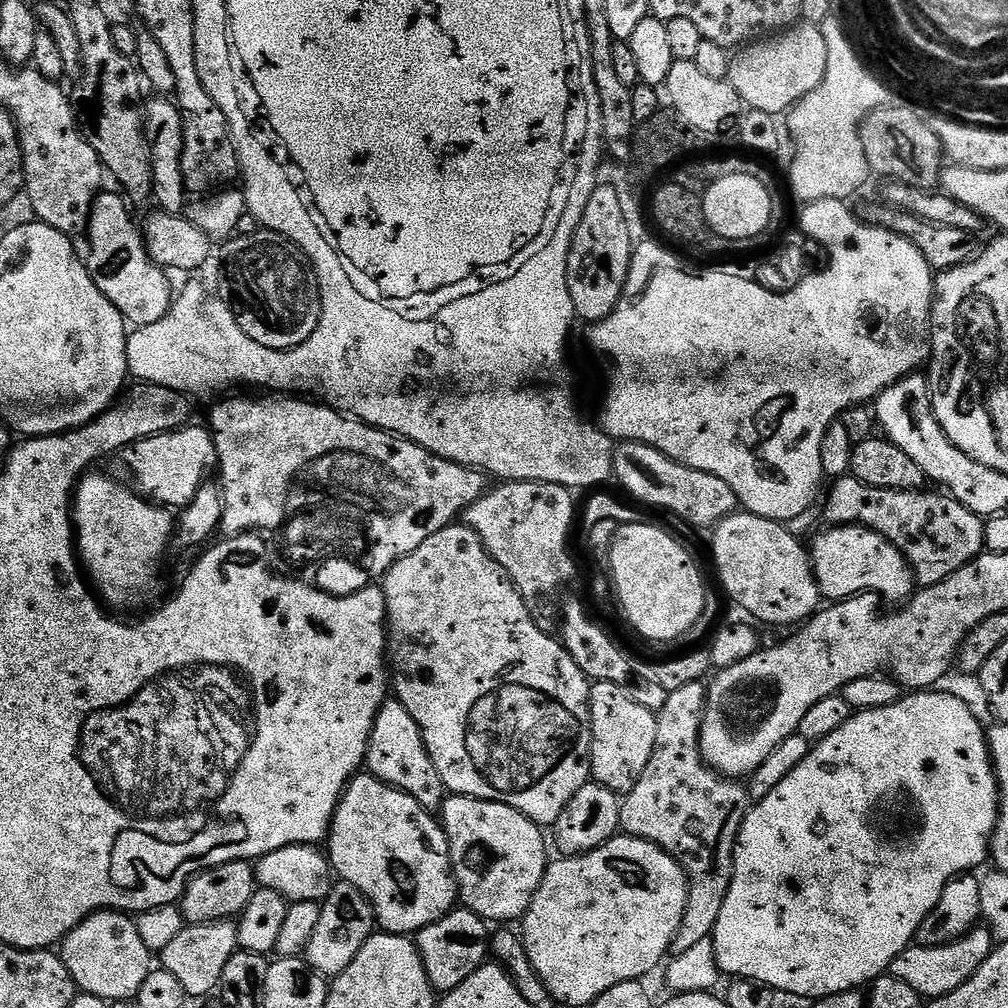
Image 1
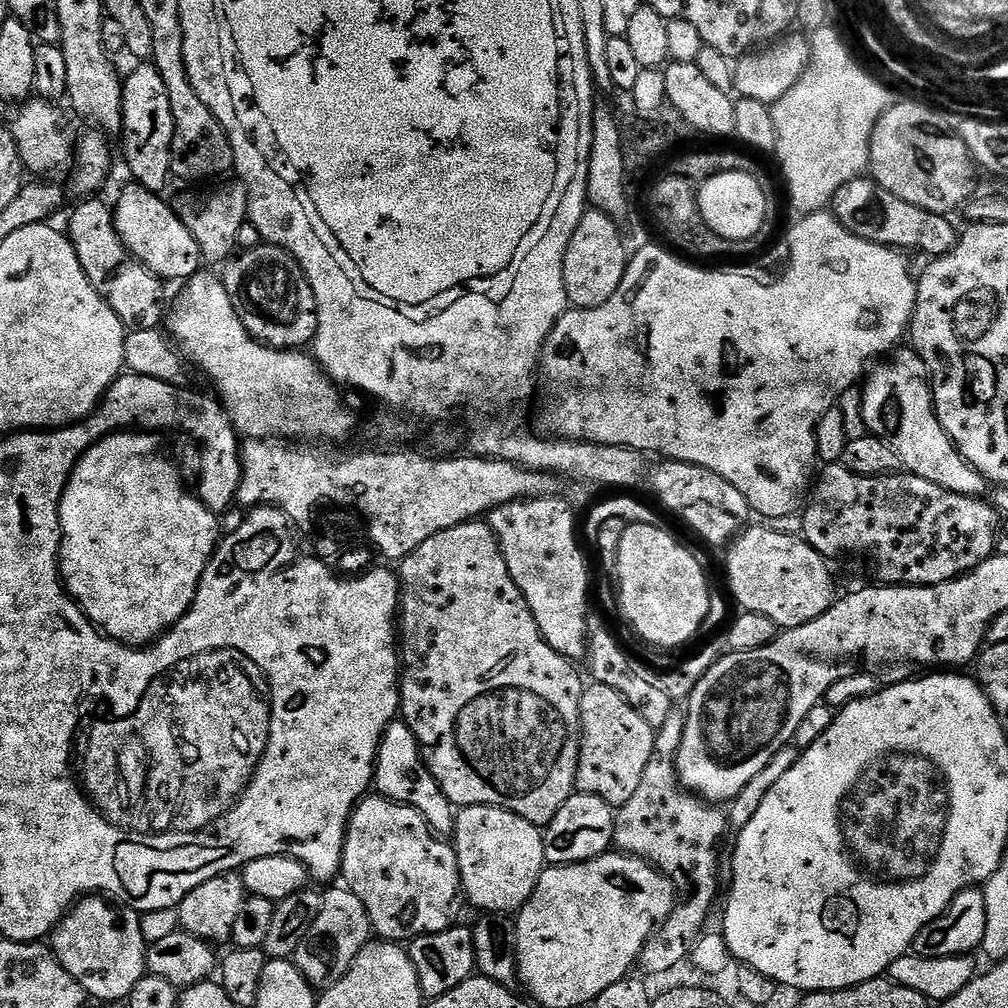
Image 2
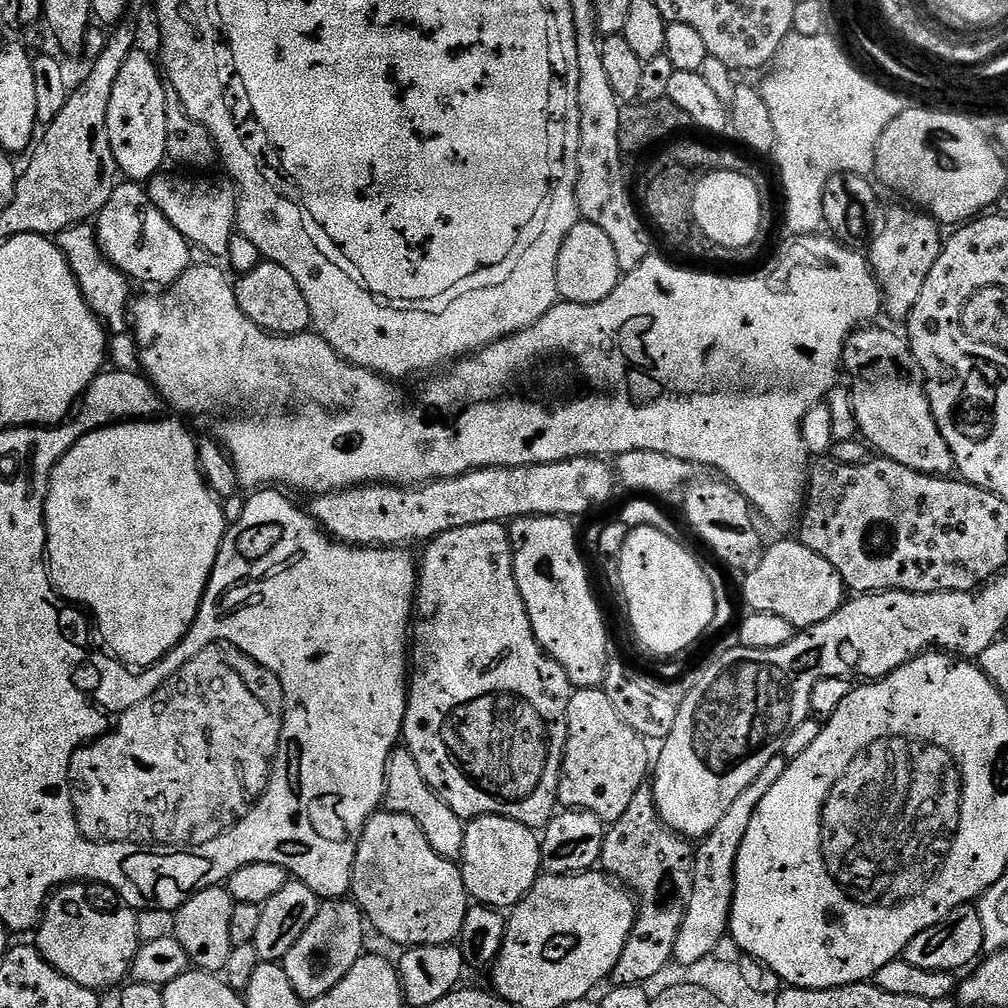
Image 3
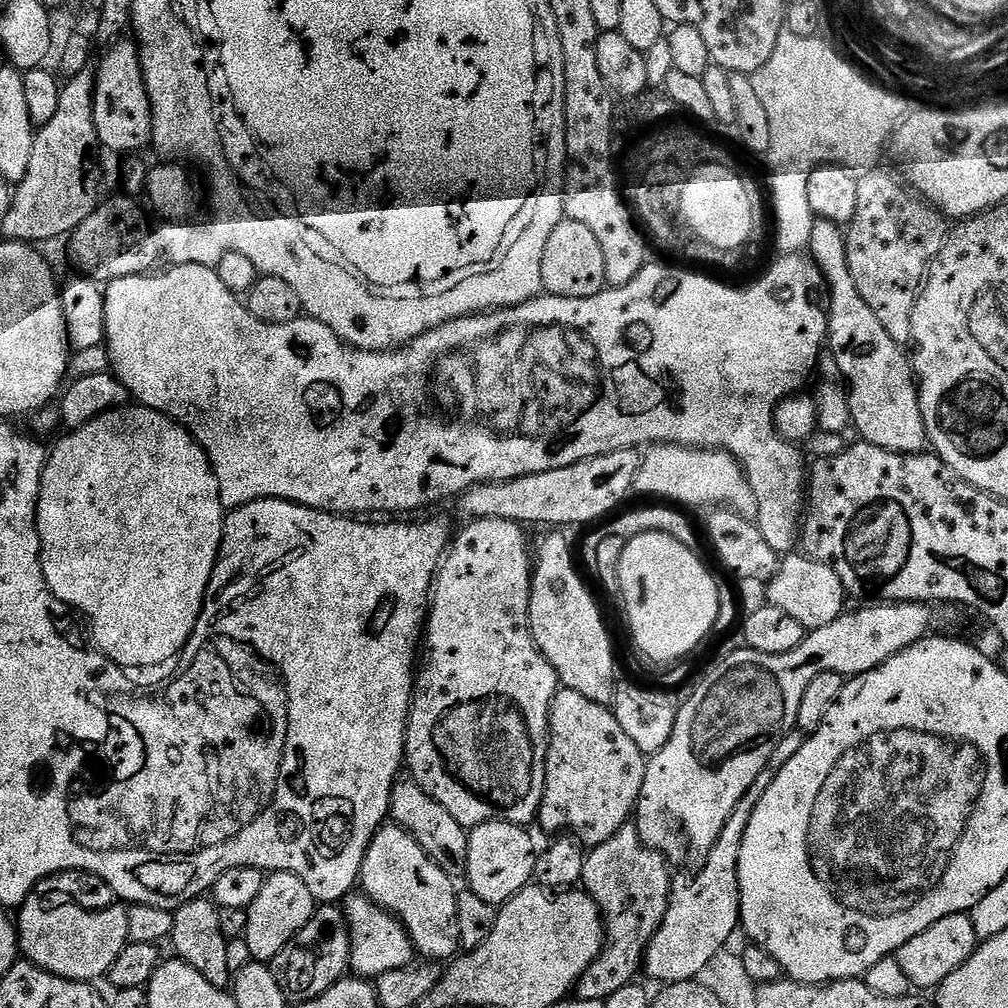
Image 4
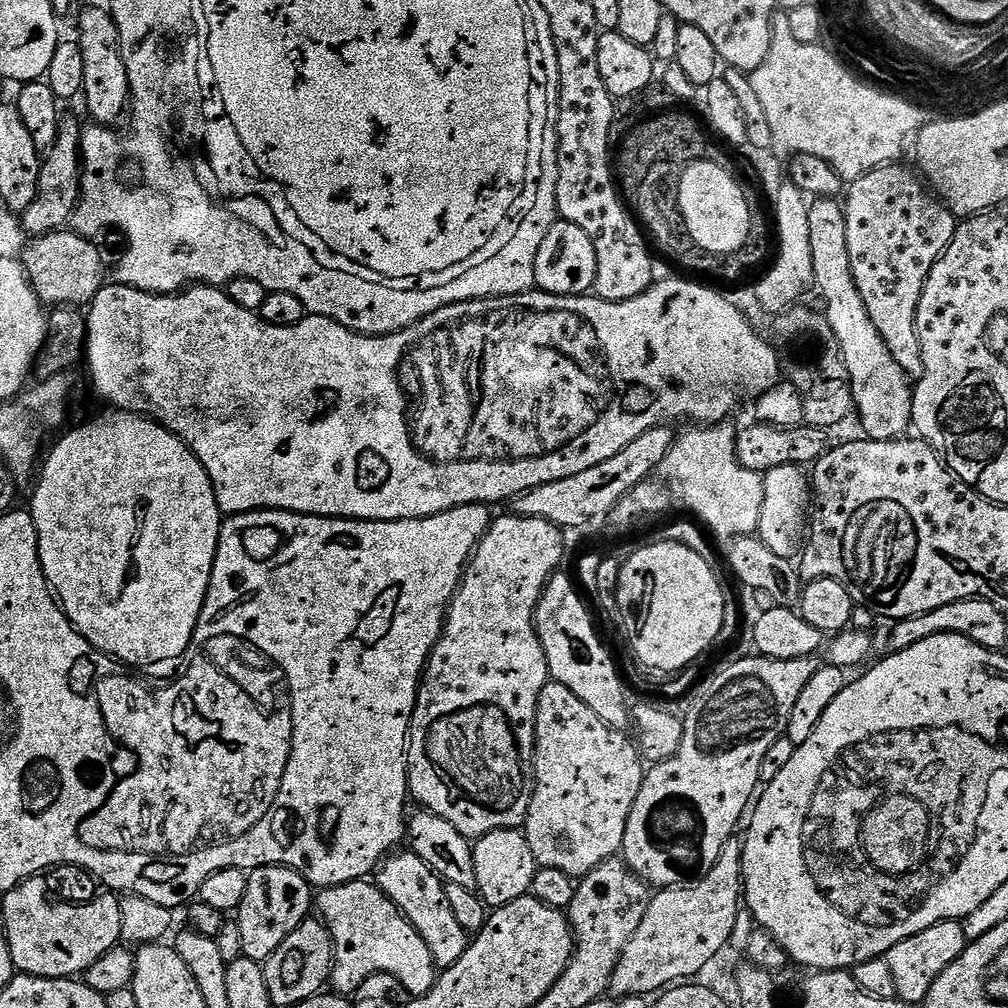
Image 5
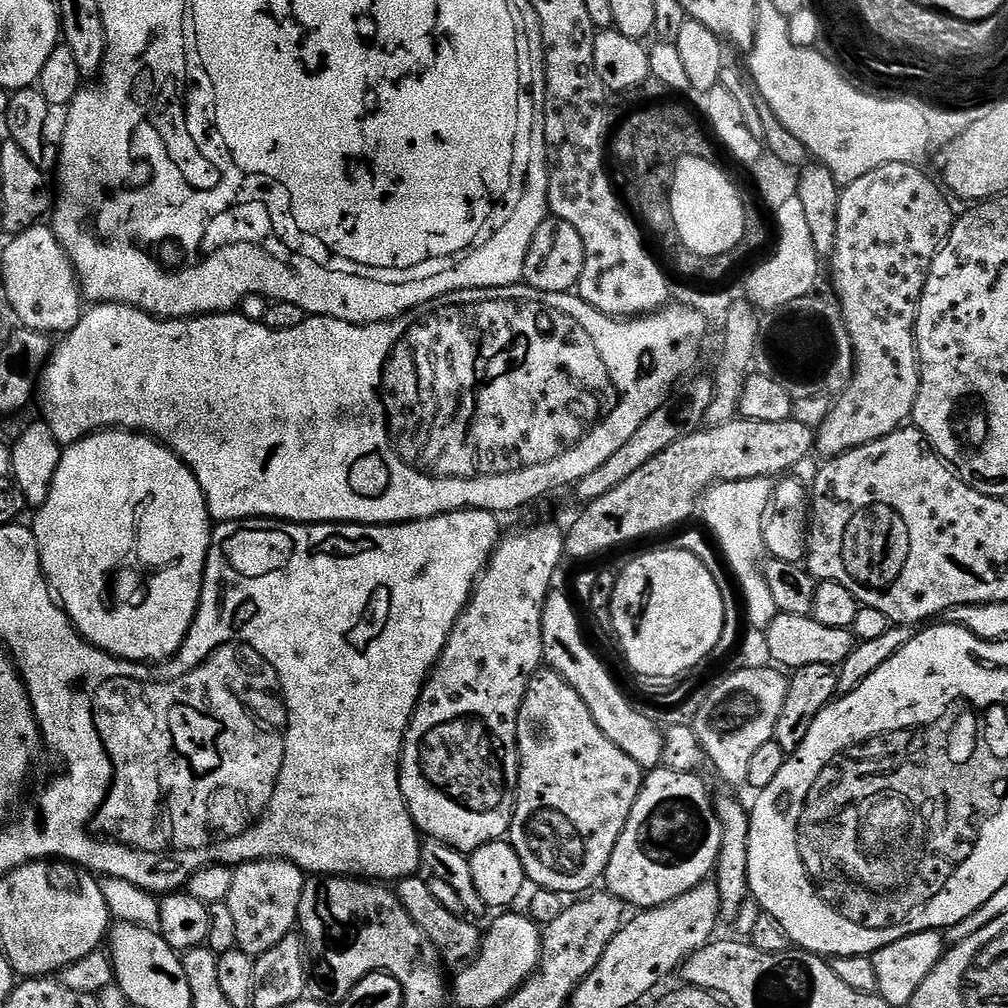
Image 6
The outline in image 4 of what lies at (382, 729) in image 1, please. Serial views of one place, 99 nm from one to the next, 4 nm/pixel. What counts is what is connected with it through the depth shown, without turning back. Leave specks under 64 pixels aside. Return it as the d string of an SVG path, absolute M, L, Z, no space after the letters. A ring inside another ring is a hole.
M397 779L392 788L388 811L391 823L397 828L405 828L418 842L418 846L422 846L425 854L445 872L455 874L459 868L461 871L462 866L467 865L469 829L463 828L458 818L453 818L450 810L446 810L446 806L434 802L434 798L430 798L430 794L426 794L426 790L422 790L422 786L418 786L415 780Z

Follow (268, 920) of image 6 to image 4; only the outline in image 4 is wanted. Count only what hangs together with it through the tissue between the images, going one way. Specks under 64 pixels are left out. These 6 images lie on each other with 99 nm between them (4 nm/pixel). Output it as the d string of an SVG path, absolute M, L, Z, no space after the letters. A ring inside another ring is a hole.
M273 872L267 877L254 902L248 909L246 918L246 930L243 940L246 946L250 946L250 954L253 961L271 962L276 959L287 944L295 938L298 930L310 922L315 914L318 902L310 894L306 882L289 872Z

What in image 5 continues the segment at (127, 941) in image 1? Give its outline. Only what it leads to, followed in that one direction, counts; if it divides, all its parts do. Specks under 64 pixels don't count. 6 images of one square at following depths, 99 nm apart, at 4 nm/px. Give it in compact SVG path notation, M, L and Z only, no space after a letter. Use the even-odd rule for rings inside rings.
M61 866L39 876L31 876L14 890L3 893L2 900L2 927L8 935L8 953L12 955L13 969L25 976L45 976L55 980L79 977L87 968L94 966L94 962L98 962L98 958L102 958L106 950L121 943L121 897L111 888L105 888L83 868Z

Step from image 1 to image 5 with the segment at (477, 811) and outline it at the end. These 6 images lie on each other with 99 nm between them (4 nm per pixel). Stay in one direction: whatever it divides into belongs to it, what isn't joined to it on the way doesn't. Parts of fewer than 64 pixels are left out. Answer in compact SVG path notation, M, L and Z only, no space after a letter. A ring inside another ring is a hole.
M503 828L481 836L475 841L470 869L476 875L475 891L489 909L495 910L529 895L538 871L534 854L523 831Z

